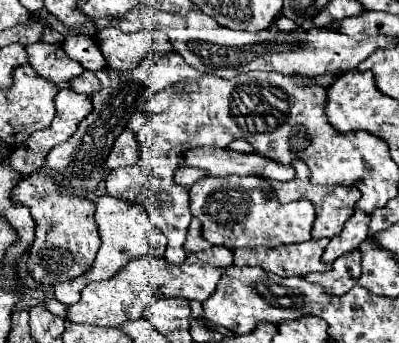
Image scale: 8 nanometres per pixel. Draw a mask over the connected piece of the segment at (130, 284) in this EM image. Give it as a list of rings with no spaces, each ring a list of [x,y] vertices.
[[[211,247],[207,251],[189,253],[179,267],[167,267],[165,259],[139,257],[119,269],[115,277],[101,283],[89,283],[81,291],[81,301],[71,305],[67,315],[73,323],[91,323],[91,325],[121,325],[129,319],[143,317],[147,305],[163,297],[185,297],[205,301],[217,287],[223,271],[233,265],[233,251],[227,247]]]

